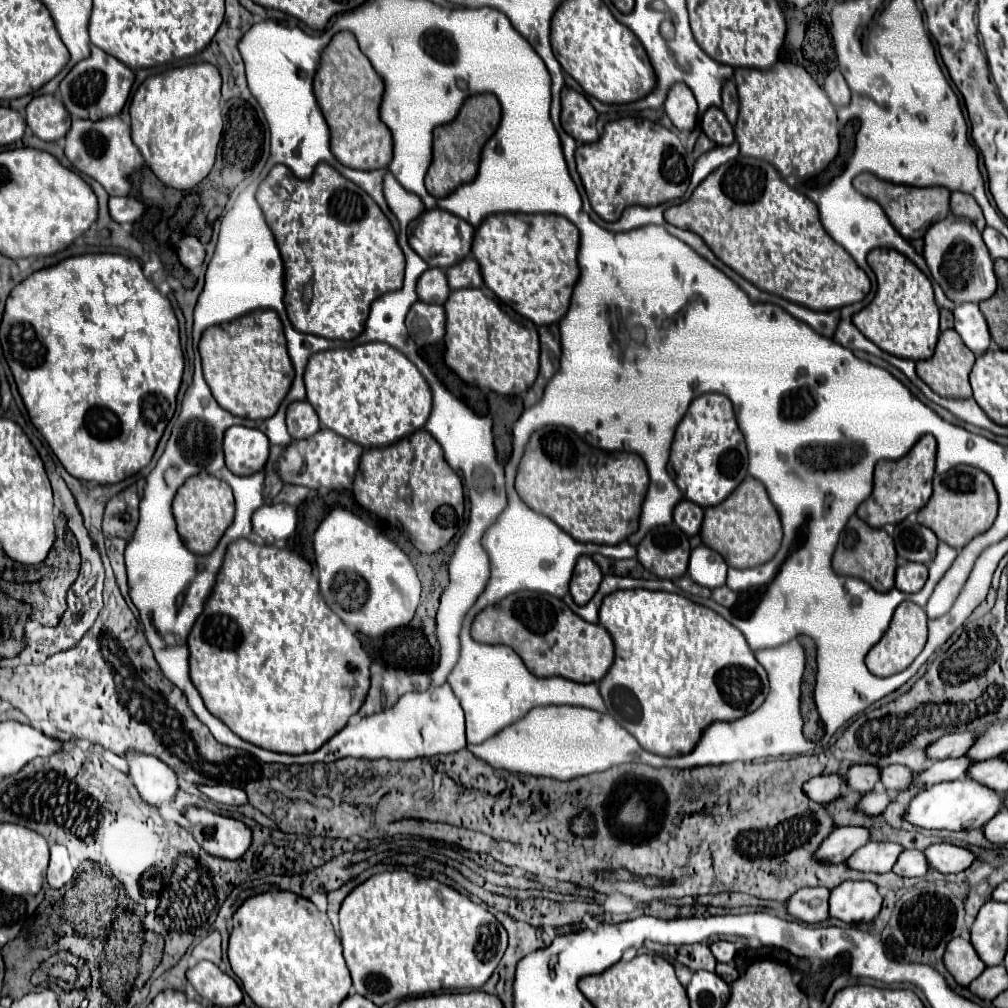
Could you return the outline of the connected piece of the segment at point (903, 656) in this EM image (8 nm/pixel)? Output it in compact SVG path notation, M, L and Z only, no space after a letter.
M902 602L896 608L886 634L868 652L868 656L866 656L868 670L874 676L892 676L892 674L898 674L898 672L906 670L916 660L916 656L922 652L922 648L926 644L926 638L928 638L928 616L924 612L924 608L920 608L914 602Z

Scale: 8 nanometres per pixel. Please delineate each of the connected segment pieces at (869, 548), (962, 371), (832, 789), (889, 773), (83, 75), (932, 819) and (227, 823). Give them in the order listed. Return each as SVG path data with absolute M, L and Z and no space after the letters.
M856 514L848 520L840 544L832 558L832 568L836 574L842 576L854 576L870 584L876 592L888 592L894 588L894 574L896 574L896 550L894 540L888 536L882 528L872 528L864 520L860 520Z
M956 330L940 334L936 352L930 360L916 362L918 376L940 396L970 398L972 388L968 374L976 356L966 348Z
M830 774L830 776L818 776L804 784L804 792L808 798L820 804L830 804L832 800L838 800L842 796L842 786L846 786L846 780L842 774Z
M886 766L882 770L882 784L886 790L906 790L912 786L912 780L916 778L916 772L912 772L906 766Z
M92 46L92 54L88 58L84 58L82 62L78 62L68 76L62 80L58 94L66 106L66 110L70 112L70 116L76 118L88 118L88 120L102 120L108 116L118 116L130 96L134 84L134 72L124 66L120 60L116 60L114 56L106 54L104 50Z
M964 778L964 780L934 784L928 790L924 790L922 794L918 794L908 806L906 820L916 826L928 828L928 830L934 830L934 828L970 830L970 828L982 828L1002 808L1004 808L1004 800L998 792L990 790L988 786L984 786L976 780Z
M188 806L184 810L184 820L188 822L186 830L212 856L236 860L250 846L252 834L240 820L198 806Z

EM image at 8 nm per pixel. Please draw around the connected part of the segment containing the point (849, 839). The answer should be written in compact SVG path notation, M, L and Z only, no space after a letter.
M844 826L836 828L818 848L816 858L822 862L838 864L842 860L848 860L856 848L862 848L870 840L870 830L860 826Z

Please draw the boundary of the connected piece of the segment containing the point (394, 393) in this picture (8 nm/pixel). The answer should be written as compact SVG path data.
M370 342L356 348L334 348L318 352L310 358L306 366L304 382L308 402L314 406L320 424L364 448L390 446L410 436L410 432L424 428L432 410L432 392L420 370L404 354L384 342Z

